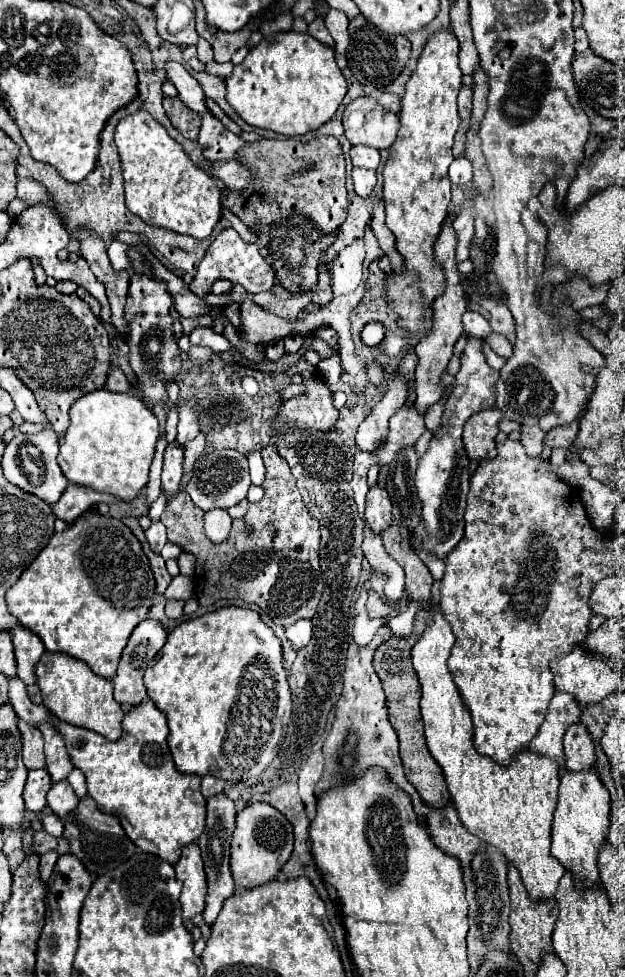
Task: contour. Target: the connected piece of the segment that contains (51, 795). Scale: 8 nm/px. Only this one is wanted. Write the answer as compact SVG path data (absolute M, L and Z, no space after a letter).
M60 780L60 782L52 784L52 788L48 790L46 798L48 798L50 810L54 814L58 814L60 818L70 814L78 806L78 796L74 794L72 786L68 784L68 780Z

